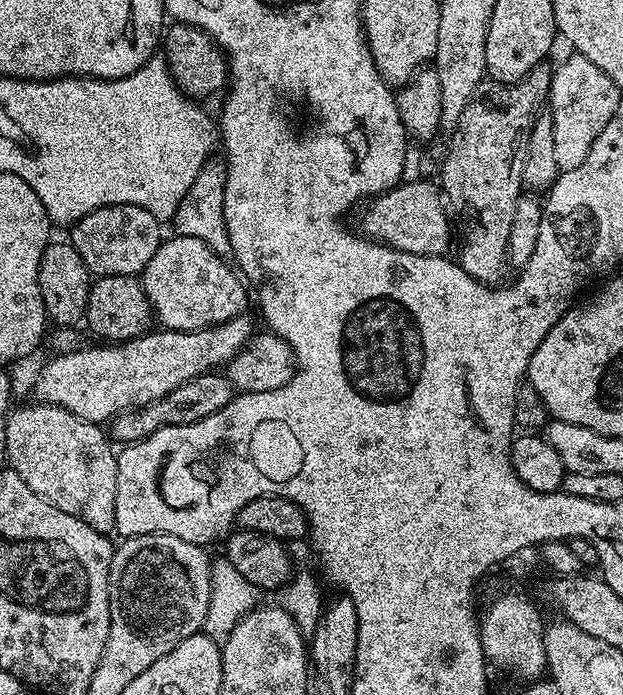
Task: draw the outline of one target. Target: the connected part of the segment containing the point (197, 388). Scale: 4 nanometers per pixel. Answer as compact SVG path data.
M213 370L194 378L190 382L182 382L178 390L170 390L166 398L158 398L158 402L147 404L145 408L132 408L129 412L120 412L116 416L118 422L110 422L110 436L113 441L121 440L121 445L139 444L154 430L162 426L182 426L183 424L193 424L202 418L210 418L210 414L218 414L222 406L226 406L232 401L234 387L227 375Z

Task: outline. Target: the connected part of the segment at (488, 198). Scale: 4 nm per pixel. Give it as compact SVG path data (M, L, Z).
M545 62L534 66L516 84L500 84L494 79L486 78L476 87L472 101L466 106L459 123L456 124L452 135L452 146L448 157L440 168L439 187L446 197L447 203L452 203L451 211L460 215L458 224L458 244L460 240L460 256L458 263L466 274L470 274L478 282L489 286L501 283L504 268L508 261L508 243L510 242L510 226L514 226L514 206L522 194L522 166L526 162L526 150L530 130L536 117L541 115L540 108L549 103L552 91L553 65Z

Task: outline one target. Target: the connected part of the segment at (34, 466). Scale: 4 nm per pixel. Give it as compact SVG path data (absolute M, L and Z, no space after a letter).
M31 402L25 408L9 411L6 426L6 442L3 451L8 451L11 471L20 475L22 482L34 490L50 506L86 522L94 530L108 534L117 527L114 518L114 498L116 497L116 458L113 445L99 424L91 424L58 404Z

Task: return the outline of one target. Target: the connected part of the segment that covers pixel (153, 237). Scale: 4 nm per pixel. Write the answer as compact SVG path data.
M111 204L86 214L86 218L82 218L78 223L71 225L70 242L78 250L78 254L81 255L89 273L96 276L136 276L143 273L145 266L150 262L150 258L160 248L164 236L160 228L162 228L161 221L156 220L154 214L142 210L142 206Z

